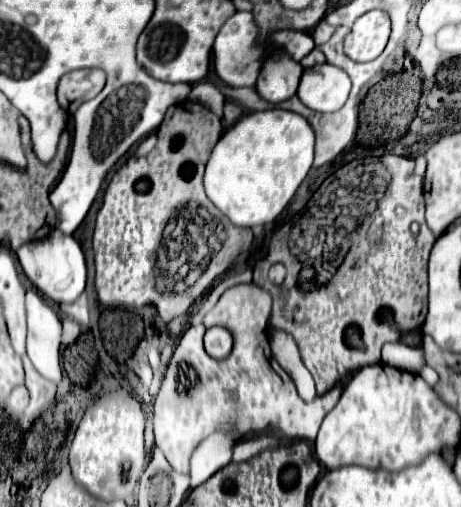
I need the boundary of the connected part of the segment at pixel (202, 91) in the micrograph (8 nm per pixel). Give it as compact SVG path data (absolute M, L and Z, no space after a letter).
M200 81L200 83L192 85L190 99L194 99L194 101L206 105L212 113L216 113L216 115L222 117L224 95L222 95L222 91L220 91L216 85L212 85L212 83L208 83L208 81Z

